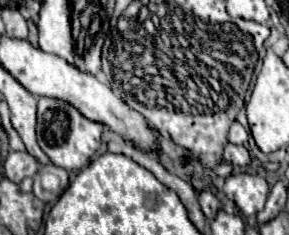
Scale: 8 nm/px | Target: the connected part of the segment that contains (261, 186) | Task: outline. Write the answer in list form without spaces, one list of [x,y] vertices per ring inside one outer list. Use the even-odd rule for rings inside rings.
[[[242,172],[242,174],[232,174],[226,178],[224,192],[230,200],[236,202],[238,210],[246,218],[252,218],[258,212],[262,212],[270,188],[264,178],[260,178],[256,174]]]

